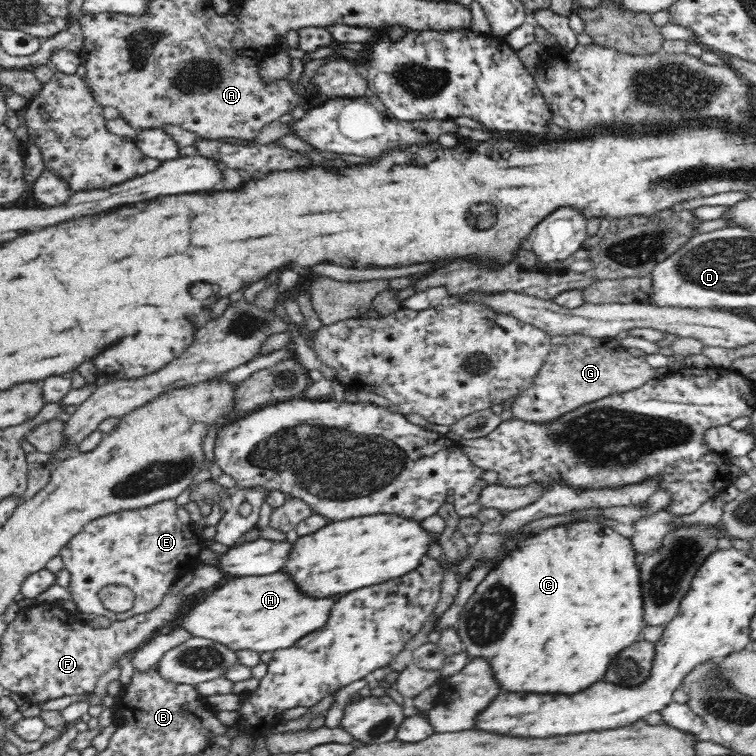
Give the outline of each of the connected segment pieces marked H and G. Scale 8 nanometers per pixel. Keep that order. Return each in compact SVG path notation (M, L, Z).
M284 572L266 574L266 576L254 576L254 578L234 577L228 584L216 588L204 602L196 604L186 616L179 627L186 629L190 636L208 639L224 646L234 652L252 650L256 653L275 652L283 648L294 646L302 636L322 628L330 616L330 608L338 598L306 598L302 596L294 582L288 580Z
M586 335L551 337L551 349L534 378L532 387L514 398L512 418L526 422L550 422L580 406L614 394L642 388L655 379L651 365L632 356L614 338Z

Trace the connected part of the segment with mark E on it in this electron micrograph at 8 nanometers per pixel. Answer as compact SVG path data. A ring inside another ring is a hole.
M164 501L157 502L156 505L149 506L146 509L126 510L126 512L122 512L120 514L108 514L107 516L95 519L92 522L88 522L88 524L84 525L84 528L78 534L74 535L74 538L71 538L68 541L68 544L66 544L66 546L60 550L59 555L62 557L64 568L70 571L70 586L68 586L66 589L72 600L74 600L74 602L77 604L77 608L80 610L80 612L107 616L110 620L114 621L123 621L127 618L136 616L137 614L152 612L155 608L158 608L158 606L162 604L163 598L169 593L170 587L179 578L182 578L182 576L188 572L193 572L199 566L199 554L203 550L204 540L200 538L200 536L195 532L192 524L185 524L180 522L177 514L179 508L180 506L178 506L176 502ZM111 584L122 584L124 586L129 586L136 593L133 607L129 611L112 612L103 605L99 597L99 592L102 590L102 588L104 588L104 586Z

